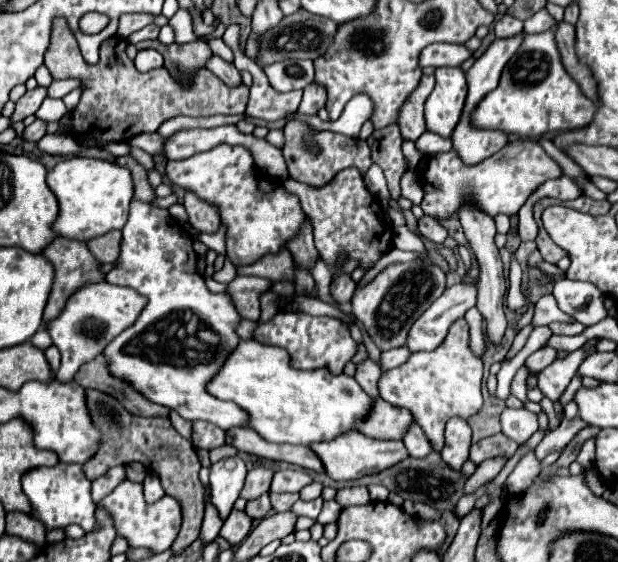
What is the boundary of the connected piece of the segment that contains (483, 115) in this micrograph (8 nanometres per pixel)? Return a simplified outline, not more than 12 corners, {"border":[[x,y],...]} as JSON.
{"border":[[553,30],[527,34],[471,124],[521,138],[595,114]]}

